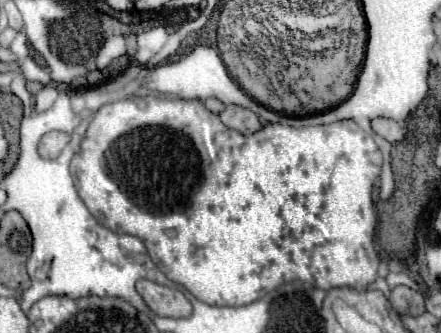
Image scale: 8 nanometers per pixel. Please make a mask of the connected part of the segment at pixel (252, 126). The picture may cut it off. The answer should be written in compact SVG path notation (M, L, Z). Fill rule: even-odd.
M226 107L226 111L220 115L220 119L224 125L228 125L230 129L236 129L244 135L252 135L262 129L260 119L244 107Z

